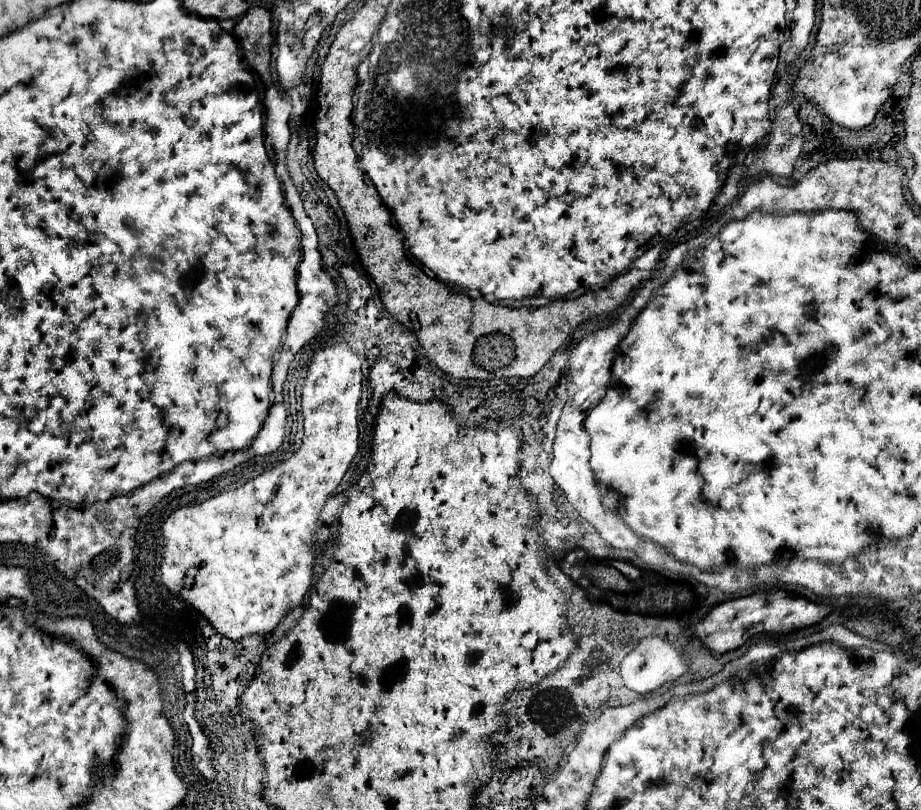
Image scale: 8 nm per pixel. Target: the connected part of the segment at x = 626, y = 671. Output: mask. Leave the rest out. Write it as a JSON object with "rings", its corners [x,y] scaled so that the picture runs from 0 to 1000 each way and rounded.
{"rings":[[[702,785],[702,788],[698,788],[692,795],[692,800],[685,802],[676,812],[676,817],[674,817],[676,844],[681,849],[685,849],[687,854],[692,854],[692,857],[705,857],[705,854],[713,852],[722,842],[729,842],[729,840],[737,837],[744,827],[746,827],[746,820],[739,812],[739,807],[731,800],[731,795],[726,795],[724,790],[718,790],[716,785]]]}

